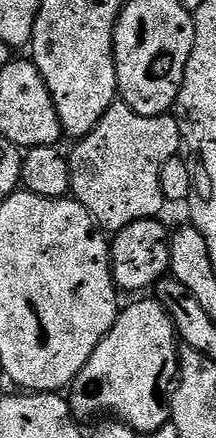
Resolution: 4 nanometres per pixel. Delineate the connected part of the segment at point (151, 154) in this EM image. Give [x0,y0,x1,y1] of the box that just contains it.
[68,101,182,233]

